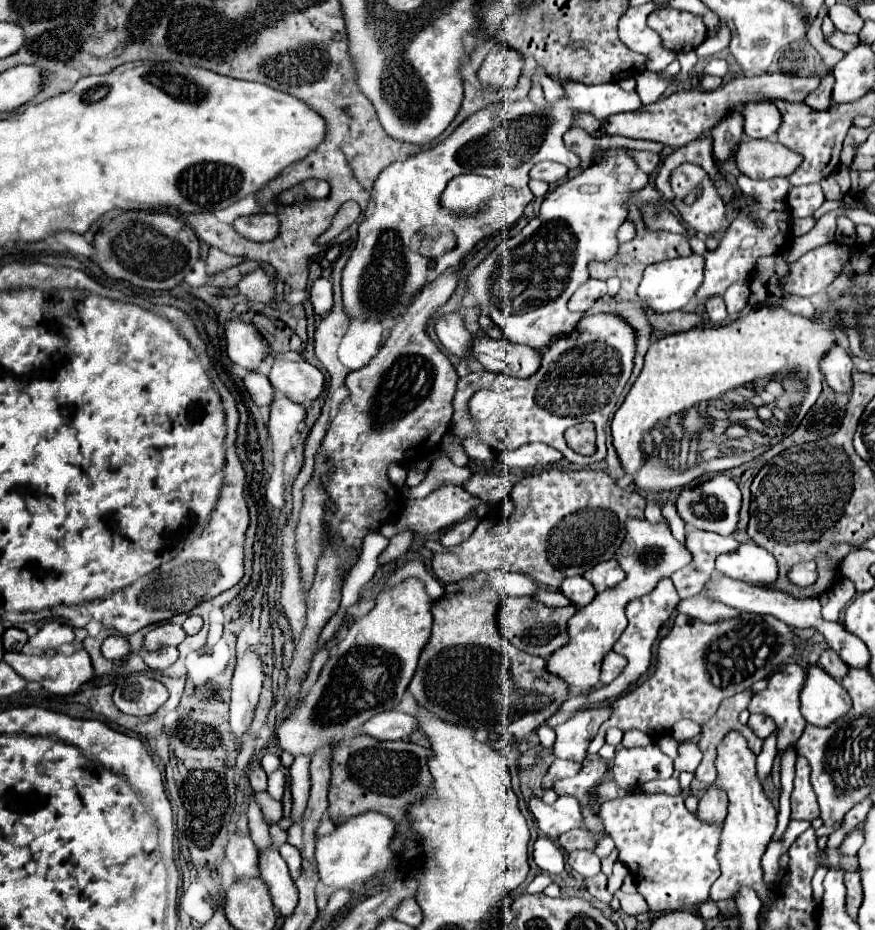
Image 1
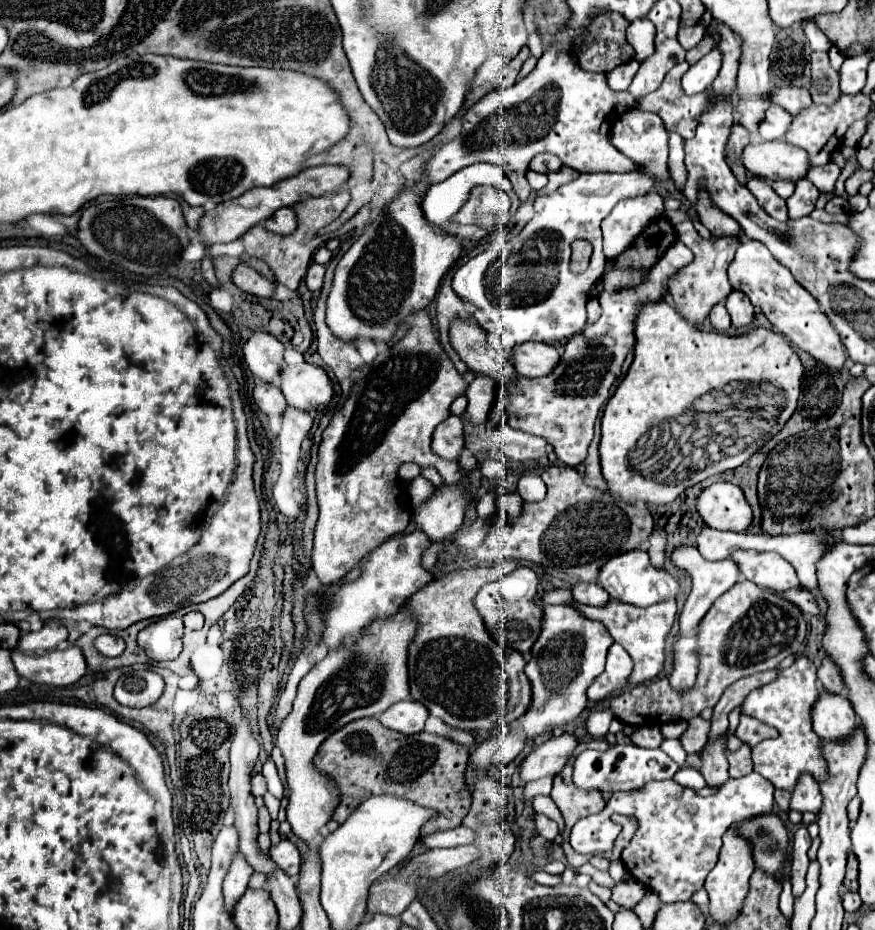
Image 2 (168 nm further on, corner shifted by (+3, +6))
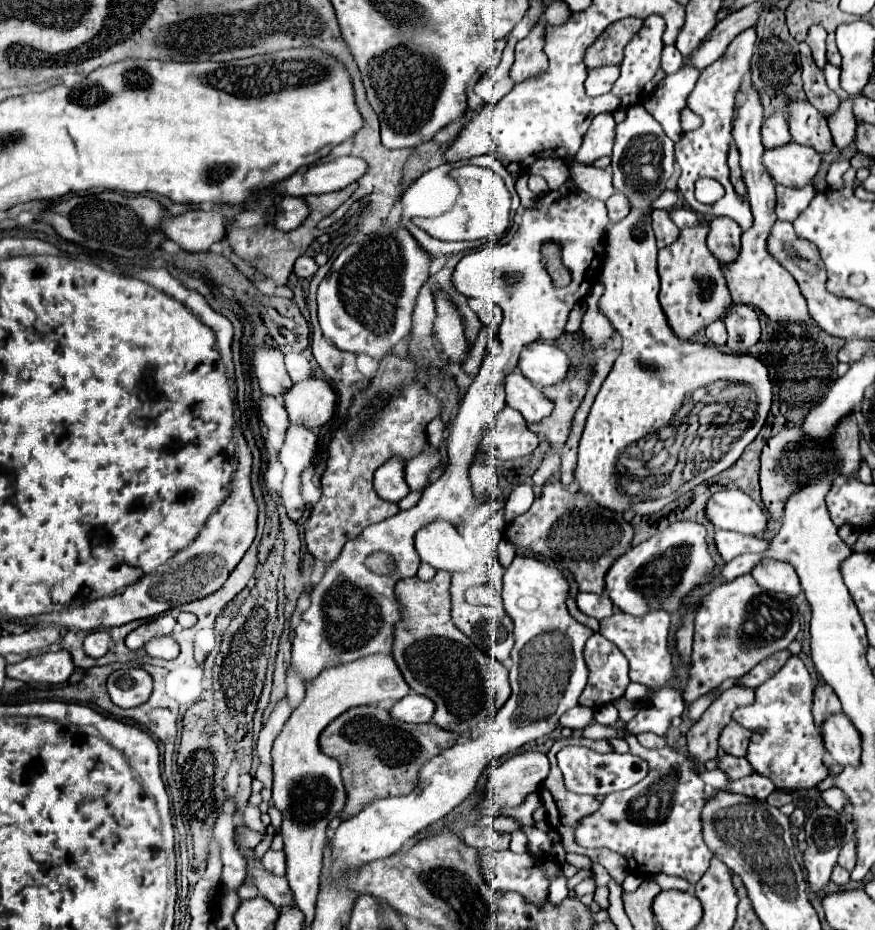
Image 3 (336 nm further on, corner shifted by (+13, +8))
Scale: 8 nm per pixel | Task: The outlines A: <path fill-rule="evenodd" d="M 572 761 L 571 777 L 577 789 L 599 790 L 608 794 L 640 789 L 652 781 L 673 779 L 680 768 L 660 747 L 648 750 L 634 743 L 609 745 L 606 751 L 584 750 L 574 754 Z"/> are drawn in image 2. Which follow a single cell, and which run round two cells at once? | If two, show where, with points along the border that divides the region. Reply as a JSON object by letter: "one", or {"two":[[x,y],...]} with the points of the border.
{"A":"one"}

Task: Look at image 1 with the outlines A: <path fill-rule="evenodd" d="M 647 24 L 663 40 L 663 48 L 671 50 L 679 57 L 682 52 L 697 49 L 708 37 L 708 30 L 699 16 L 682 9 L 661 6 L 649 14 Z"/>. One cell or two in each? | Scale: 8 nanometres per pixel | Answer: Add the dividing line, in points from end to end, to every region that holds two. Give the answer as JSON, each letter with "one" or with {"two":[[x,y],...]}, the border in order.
{"A":"one"}

